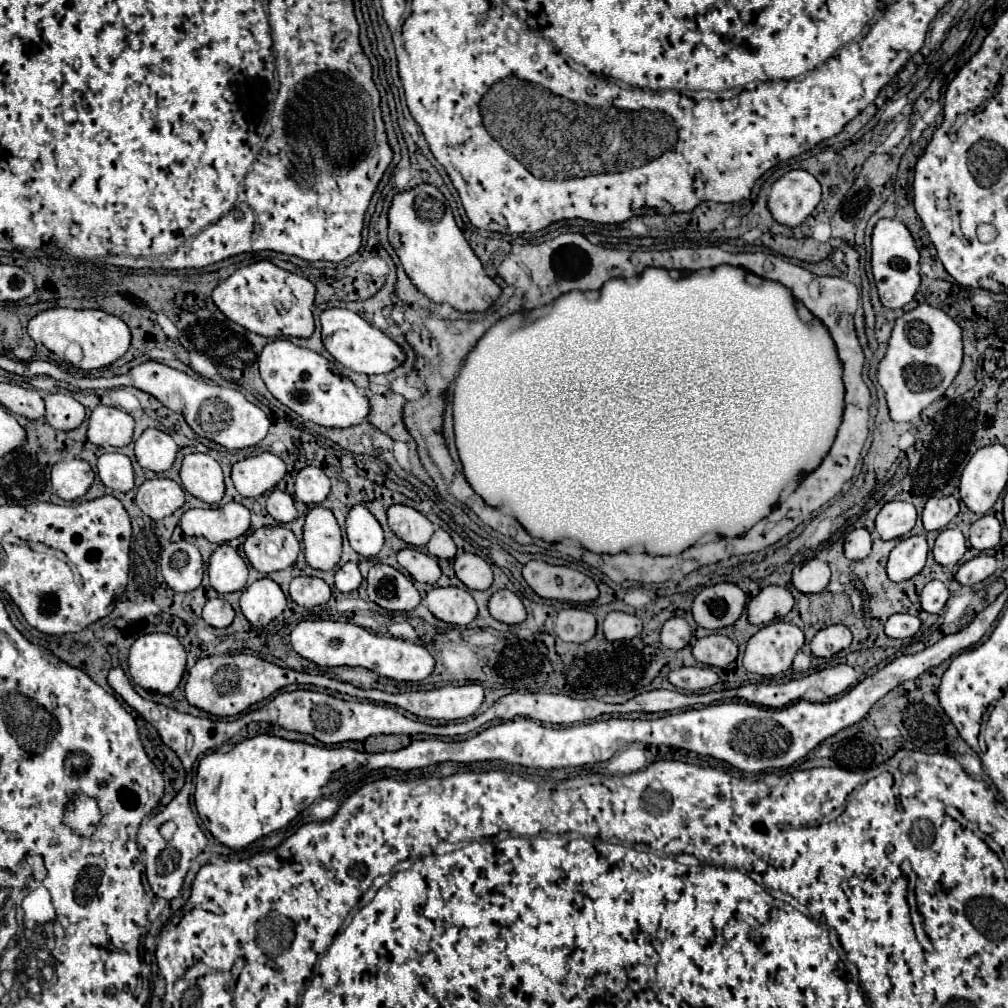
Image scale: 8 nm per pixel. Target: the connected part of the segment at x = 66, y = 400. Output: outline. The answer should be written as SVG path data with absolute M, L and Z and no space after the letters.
M46 394L46 420L56 430L74 430L86 418L84 406L68 394Z

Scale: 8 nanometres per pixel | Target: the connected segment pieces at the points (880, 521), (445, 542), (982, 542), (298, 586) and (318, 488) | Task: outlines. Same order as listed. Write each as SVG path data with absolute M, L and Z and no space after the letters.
M888 502L876 516L876 532L882 540L902 538L916 524L916 508L910 502Z
M438 528L438 530L432 534L432 538L430 538L430 542L428 542L426 548L428 548L428 552L430 552L432 556L436 556L436 558L446 558L446 560L450 560L450 558L456 556L456 546L454 546L450 534L448 534L446 530L442 530L442 528Z
M982 516L970 526L970 544L976 550L990 550L1000 544L1000 522L996 516Z
M296 576L290 582L290 598L306 608L318 606L328 602L332 596L330 586L322 580L322 578L314 578L314 576Z
M306 466L298 472L296 482L296 498L304 504L320 504L330 492L330 480L318 466Z

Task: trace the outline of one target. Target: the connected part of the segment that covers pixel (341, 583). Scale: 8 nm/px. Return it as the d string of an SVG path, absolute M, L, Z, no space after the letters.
M346 562L342 564L336 574L334 574L334 584L340 592L352 592L356 588L360 588L362 584L362 574L358 570L358 566L354 562Z

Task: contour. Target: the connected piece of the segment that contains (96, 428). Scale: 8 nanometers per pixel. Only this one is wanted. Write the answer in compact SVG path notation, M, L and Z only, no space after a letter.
M96 406L88 418L88 440L96 446L122 448L132 442L134 418L112 406Z

